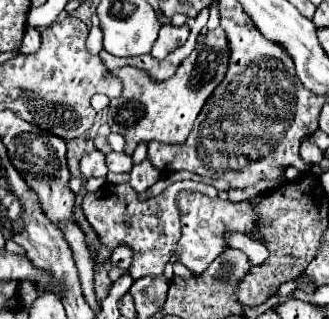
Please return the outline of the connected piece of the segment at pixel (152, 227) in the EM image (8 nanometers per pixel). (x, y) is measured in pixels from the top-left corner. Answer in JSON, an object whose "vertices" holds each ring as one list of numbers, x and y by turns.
{"vertices":[[180,181,166,187,160,195,142,201,138,199,138,193,130,187,130,183,104,183,98,191,86,193,82,207,86,219,110,249,120,243,126,243,134,249,130,273,134,279,140,279,146,275,160,275,164,271,164,265,170,261,172,251,176,249,176,239,180,237,180,209,176,207,176,195,184,189,192,193,204,193,208,197,216,197,218,193,212,185,206,183]]}

